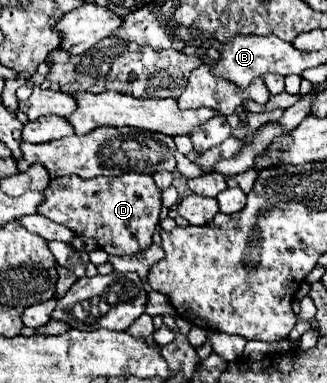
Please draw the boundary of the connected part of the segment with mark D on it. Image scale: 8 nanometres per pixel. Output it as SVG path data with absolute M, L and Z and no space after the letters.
M128 172L118 178L98 176L90 180L78 176L50 178L44 194L46 200L36 214L70 228L78 236L94 238L110 256L134 256L152 246L152 234L160 224L162 192L148 174Z

